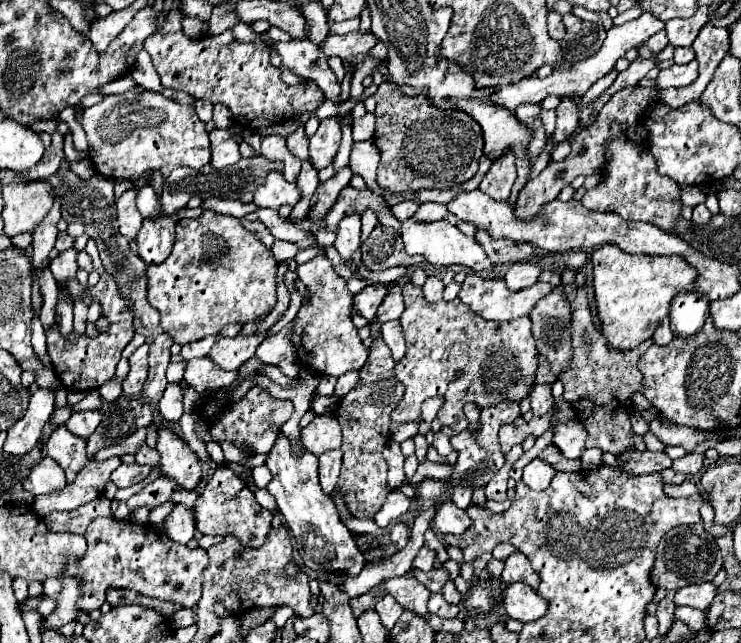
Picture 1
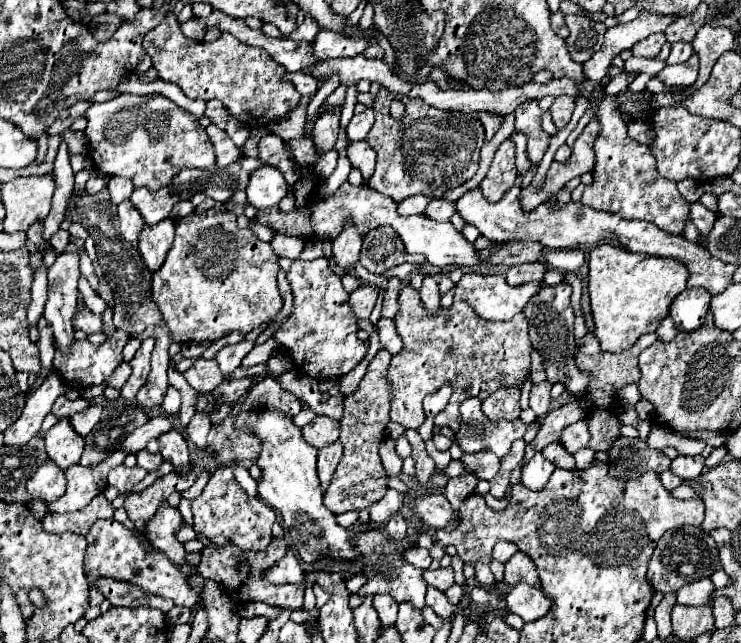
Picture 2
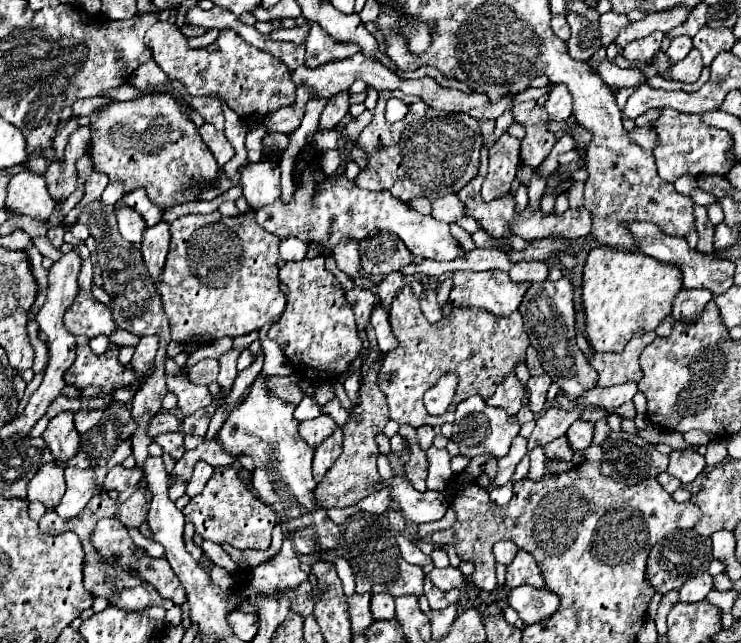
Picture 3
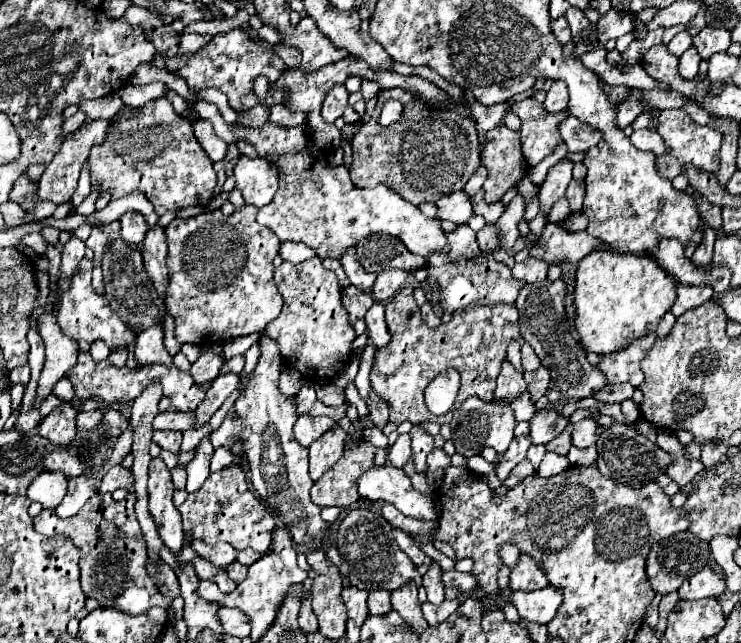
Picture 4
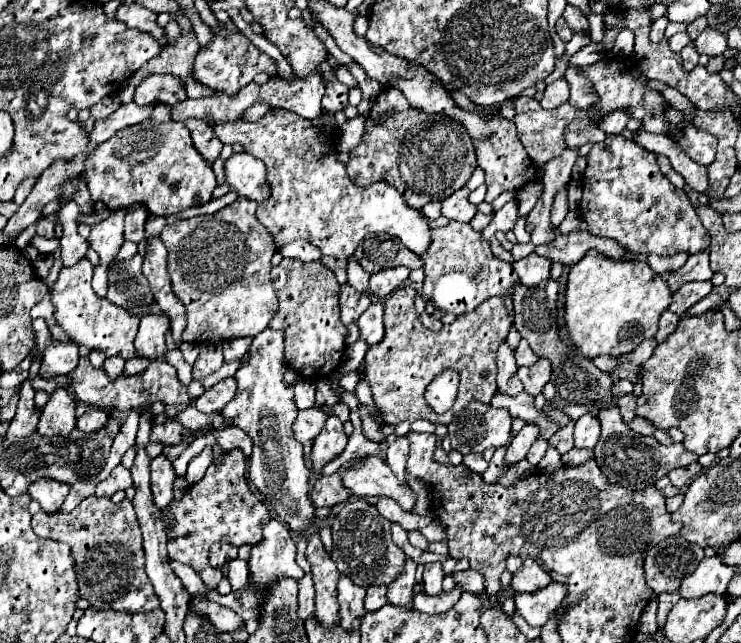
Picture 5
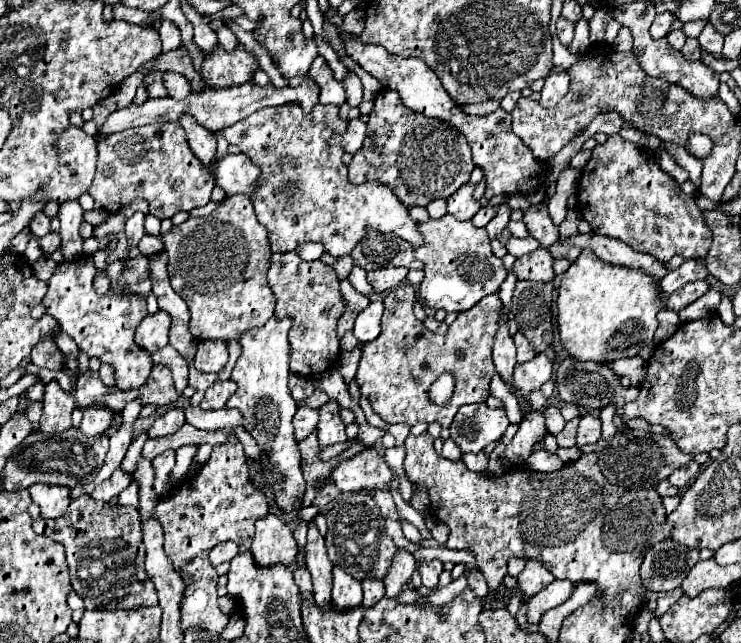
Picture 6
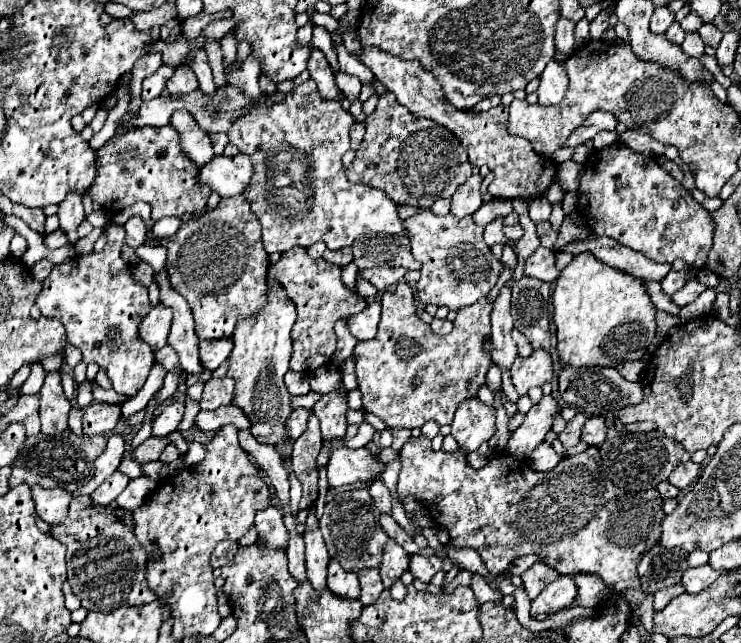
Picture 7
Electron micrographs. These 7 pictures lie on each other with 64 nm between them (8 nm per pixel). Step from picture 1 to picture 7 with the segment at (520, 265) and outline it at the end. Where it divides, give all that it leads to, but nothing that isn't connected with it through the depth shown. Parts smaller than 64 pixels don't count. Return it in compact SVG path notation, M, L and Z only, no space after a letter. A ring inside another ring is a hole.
M538 248L528 260L526 260L526 276L538 278L542 282L554 282L558 278L558 268L554 264L554 252L548 248Z

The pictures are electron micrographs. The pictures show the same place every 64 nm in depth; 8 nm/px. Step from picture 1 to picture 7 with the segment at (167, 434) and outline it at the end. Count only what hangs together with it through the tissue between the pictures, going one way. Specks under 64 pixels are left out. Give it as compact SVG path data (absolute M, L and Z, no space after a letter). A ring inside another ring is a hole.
M172 402L172 404L168 404L168 406L158 414L158 418L154 420L154 424L152 424L152 434L154 434L154 436L166 436L166 434L174 432L176 426L180 424L182 416L184 416L184 408L186 408L184 402Z

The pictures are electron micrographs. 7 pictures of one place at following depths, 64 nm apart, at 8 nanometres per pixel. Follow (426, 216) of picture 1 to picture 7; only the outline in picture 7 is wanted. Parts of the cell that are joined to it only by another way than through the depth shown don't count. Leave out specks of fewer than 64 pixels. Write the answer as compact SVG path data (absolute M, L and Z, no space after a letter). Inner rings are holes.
M472 174L462 186L458 186L458 190L452 196L452 214L454 216L464 218L468 214L474 214L480 208L482 204L480 186L482 186L480 174Z

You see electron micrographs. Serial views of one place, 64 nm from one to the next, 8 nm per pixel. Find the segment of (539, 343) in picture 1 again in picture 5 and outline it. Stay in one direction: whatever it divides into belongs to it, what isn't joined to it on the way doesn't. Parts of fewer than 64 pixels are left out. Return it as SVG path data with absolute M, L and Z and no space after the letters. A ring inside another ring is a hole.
M544 280L536 286L516 286L514 290L514 322L522 338L528 340L530 348L538 354L544 356L552 362L552 374L554 374L554 384L558 388L558 394L570 402L570 404L584 404L584 406L594 406L596 402L618 402L618 408L622 412L624 422L630 422L634 418L634 406L636 406L636 396L634 394L624 394L622 398L612 398L612 376L608 372L598 370L590 360L582 358L576 354L576 348L568 346L560 338L558 322L556 322L556 296L558 296L558 282L556 280Z

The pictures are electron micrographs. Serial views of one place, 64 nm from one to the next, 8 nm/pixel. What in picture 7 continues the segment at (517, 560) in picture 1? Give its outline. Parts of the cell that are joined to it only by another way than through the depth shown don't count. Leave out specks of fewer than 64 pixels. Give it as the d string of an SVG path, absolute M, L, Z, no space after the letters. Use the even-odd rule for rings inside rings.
M538 562L534 564L532 568L528 568L524 574L522 574L522 580L524 580L524 590L526 594L534 600L550 582L558 580L560 574L556 574L556 570L552 570L550 566Z

